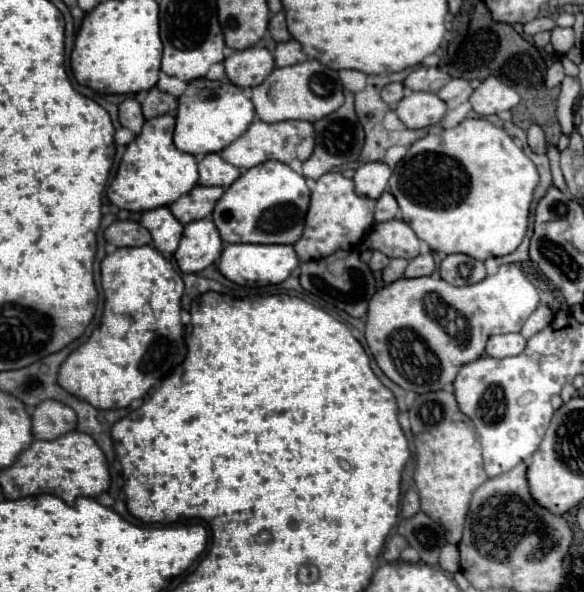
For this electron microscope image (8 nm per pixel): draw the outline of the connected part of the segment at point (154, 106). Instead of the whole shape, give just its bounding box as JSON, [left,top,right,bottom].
[143,87,177,119]

